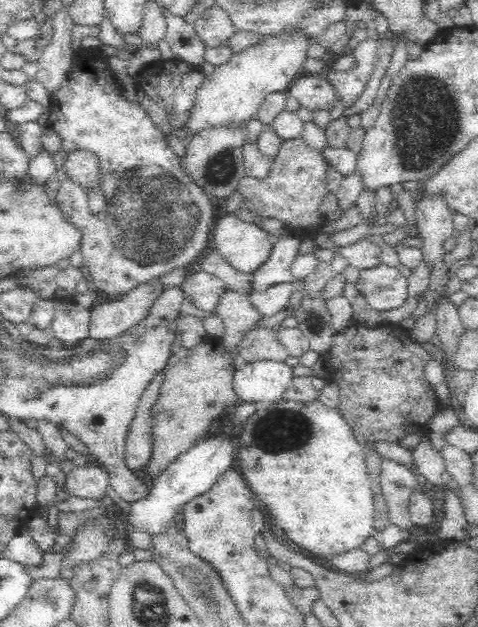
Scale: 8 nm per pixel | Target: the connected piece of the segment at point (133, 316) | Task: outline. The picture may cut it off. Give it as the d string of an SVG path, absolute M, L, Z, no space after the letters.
M162 276L154 277L116 300L100 300L91 307L90 338L120 337L150 315L154 303L167 289Z

